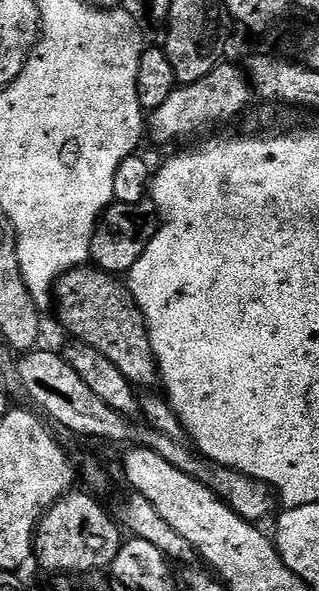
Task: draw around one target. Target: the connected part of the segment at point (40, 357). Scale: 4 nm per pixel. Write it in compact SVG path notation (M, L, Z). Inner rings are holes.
M37 348L27 351L24 358L16 366L16 374L20 377L20 386L28 393L34 402L35 409L41 415L47 416L57 427L65 426L72 434L86 434L90 438L105 438L108 442L129 442L127 445L142 450L153 450L174 464L178 472L186 472L194 480L198 480L206 488L210 488L238 516L253 524L263 523L263 518L272 514L272 509L278 506L278 498L273 487L259 482L257 478L246 476L242 472L230 469L229 466L217 466L209 458L192 449L189 445L173 440L166 432L158 432L140 420L122 417L110 404L96 395L91 388L70 368L63 353Z

